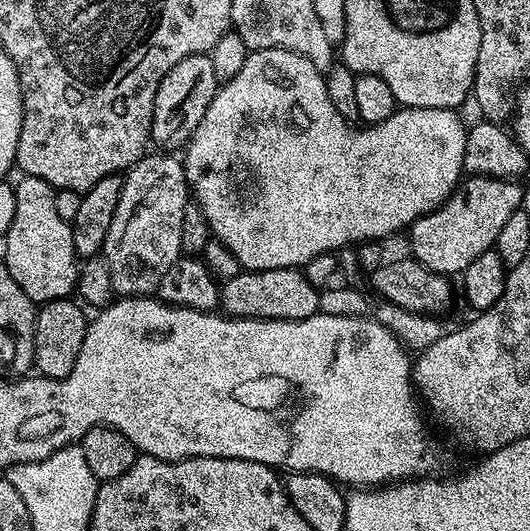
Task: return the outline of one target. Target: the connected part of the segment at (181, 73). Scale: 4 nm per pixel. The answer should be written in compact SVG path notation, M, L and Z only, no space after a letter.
M210 54L190 55L177 61L177 65L173 65L169 73L165 73L157 89L157 97L153 105L150 142L154 146L156 143L159 146L156 148L159 149L182 148L190 141L197 125L201 125L201 117L205 117L205 109L209 109L220 86L217 73L213 73L213 61Z

